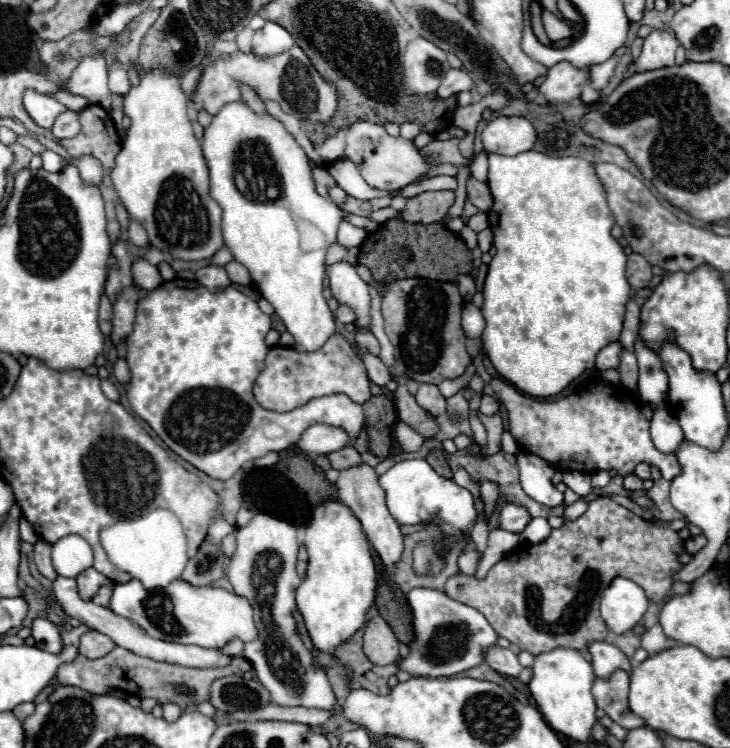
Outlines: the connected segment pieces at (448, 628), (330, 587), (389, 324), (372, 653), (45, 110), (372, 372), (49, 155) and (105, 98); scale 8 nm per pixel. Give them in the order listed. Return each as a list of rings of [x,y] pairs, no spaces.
[[[413,588],[407,602],[413,612],[415,636],[409,642],[409,654],[399,658],[397,666],[415,678],[449,678],[475,668],[485,660],[487,648],[497,644],[497,632],[479,610],[449,598],[441,590]]]
[[[323,502],[315,508],[313,520],[307,526],[307,534],[305,534],[305,548],[309,552],[309,562],[307,562],[307,576],[297,588],[297,610],[303,616],[313,648],[319,652],[333,654],[343,642],[347,642],[365,624],[367,610],[375,600],[375,586],[377,586],[375,562],[371,558],[369,542],[361,532],[359,520],[341,502]]]
[[[399,278],[385,282],[387,292],[381,296],[381,314],[385,320],[385,332],[395,348],[395,368],[399,374],[419,382],[419,384],[441,384],[443,380],[459,378],[471,362],[465,348],[465,332],[461,328],[461,308],[463,300],[457,284],[451,282],[431,282],[421,278]]]
[[[373,616],[369,620],[363,636],[363,652],[377,666],[387,666],[397,662],[399,640],[395,638],[395,634],[381,616]]]
[[[25,90],[23,94],[23,104],[25,104],[25,110],[27,114],[31,116],[31,120],[41,126],[41,128],[51,128],[55,118],[59,114],[63,114],[67,108],[55,100],[53,96],[47,96],[47,94],[41,94],[37,90]]]
[[[361,354],[361,356],[363,356],[363,362],[365,362],[365,368],[367,368],[369,380],[383,388],[391,380],[391,374],[385,368],[385,364],[377,356],[371,356],[371,354]]]
[[[51,150],[43,152],[41,158],[43,158],[43,168],[45,168],[47,172],[59,172],[59,170],[67,164],[59,154],[55,154],[55,152],[51,152]]]
[[[97,56],[95,60],[81,60],[59,88],[69,94],[83,96],[105,110],[109,110],[113,102],[113,92],[107,86],[107,64],[103,56]]]

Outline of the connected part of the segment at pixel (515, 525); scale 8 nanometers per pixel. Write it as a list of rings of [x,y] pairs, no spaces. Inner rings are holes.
[[[503,504],[501,512],[499,512],[499,528],[501,530],[509,530],[509,532],[521,532],[527,522],[529,522],[529,514],[523,506],[515,506],[515,504]]]

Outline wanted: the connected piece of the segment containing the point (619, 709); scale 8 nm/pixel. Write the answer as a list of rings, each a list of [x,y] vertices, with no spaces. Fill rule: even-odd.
[[[615,672],[615,676],[611,676],[611,680],[607,680],[607,682],[595,680],[595,684],[593,684],[593,696],[595,696],[597,708],[605,710],[605,714],[613,722],[621,724],[627,730],[645,726],[643,720],[629,710],[627,692],[629,692],[629,674],[625,674],[625,672]]]

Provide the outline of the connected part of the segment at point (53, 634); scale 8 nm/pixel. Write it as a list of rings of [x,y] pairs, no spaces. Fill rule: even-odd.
[[[45,618],[33,620],[31,630],[33,630],[33,640],[35,640],[37,648],[41,648],[45,652],[51,652],[51,654],[59,654],[63,650],[63,642],[61,642],[59,630],[49,620],[45,620]]]

